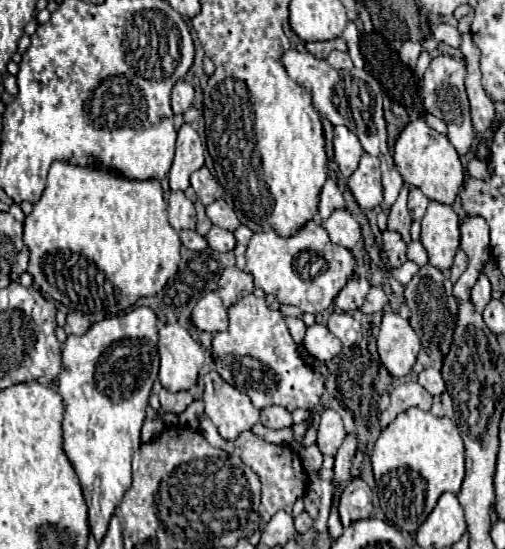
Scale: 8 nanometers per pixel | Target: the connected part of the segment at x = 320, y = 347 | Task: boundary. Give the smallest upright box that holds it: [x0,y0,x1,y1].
[303,324,341,362]

